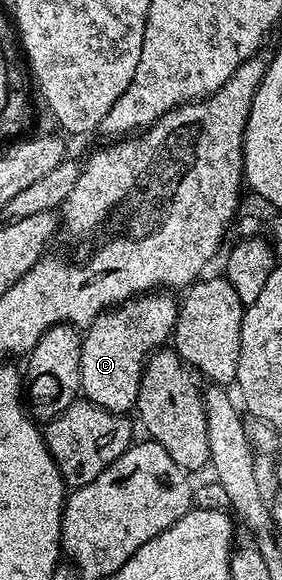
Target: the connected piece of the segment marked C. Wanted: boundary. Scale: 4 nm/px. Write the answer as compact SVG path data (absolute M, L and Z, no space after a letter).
M154 291L132 297L122 305L115 305L112 309L100 313L84 330L81 338L81 393L84 400L95 403L112 413L128 414L137 404L144 361L154 349L162 348L170 340L177 322L178 308L178 298L172 292Z

